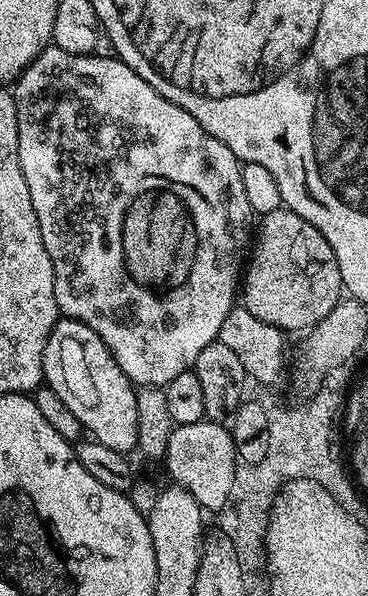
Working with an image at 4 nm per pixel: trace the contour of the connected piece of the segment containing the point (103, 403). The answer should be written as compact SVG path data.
M56 320L47 339L43 355L43 379L73 410L84 429L109 450L124 454L136 451L137 440L137 388L117 366L113 354L101 338L80 320Z

